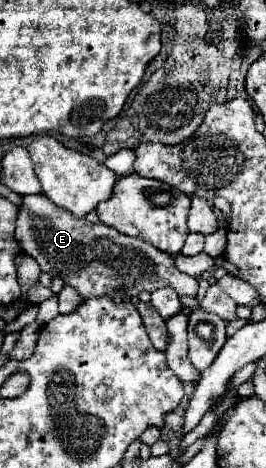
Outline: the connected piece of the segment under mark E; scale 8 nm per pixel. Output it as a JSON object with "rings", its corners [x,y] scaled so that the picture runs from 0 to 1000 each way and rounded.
{"rings":[[[158,412],[83,421],[60,468],[60,511],[75,532],[120,545],[158,579],[226,592],[241,609],[278,613],[308,639],[406,630],[436,643],[466,643],[534,622],[571,626],[602,613],[647,613],[677,635],[744,630],[744,600],[669,579],[647,545],[534,511],[474,506],[406,481],[278,468],[256,451],[195,438]]]}

